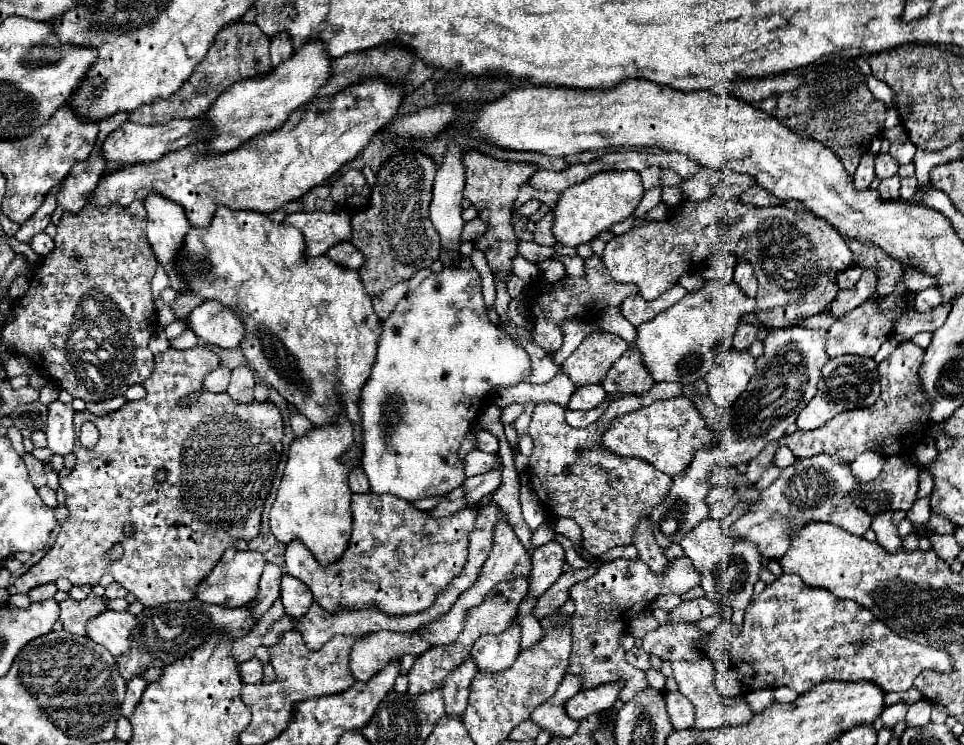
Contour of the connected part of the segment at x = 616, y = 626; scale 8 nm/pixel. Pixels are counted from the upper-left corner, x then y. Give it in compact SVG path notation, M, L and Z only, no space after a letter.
M618 558L612 562L604 562L594 576L590 576L588 580L576 584L570 588L570 600L574 602L574 614L570 616L570 634L572 634L572 652L570 652L570 664L566 668L566 674L574 674L582 678L582 690L588 688L596 688L600 684L608 684L608 682L624 682L624 688L620 690L620 700L622 702L630 702L638 692L648 688L648 680L646 674L634 666L630 666L626 662L626 652L621 646L621 638L627 632L627 628L632 616L640 614L642 610L648 608L648 604L660 596L660 594L684 594L690 588L696 588L700 584L700 572L692 566L692 562L688 562L688 558L680 558L680 562L670 562L666 574L662 576L654 576L648 566L642 560L626 560L626 558Z

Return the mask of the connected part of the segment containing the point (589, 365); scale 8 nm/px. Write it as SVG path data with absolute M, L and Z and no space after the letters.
M592 332L562 364L562 372L576 384L600 384L612 364L628 350L628 342L610 332Z

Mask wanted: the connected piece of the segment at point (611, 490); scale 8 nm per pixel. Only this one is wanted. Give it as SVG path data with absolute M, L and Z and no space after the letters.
M658 382L652 386L652 390L648 394L640 394L640 396L632 394L632 396L616 398L614 402L610 402L608 410L598 418L598 422L594 422L592 426L586 426L586 428L568 428L568 424L564 422L564 408L556 406L554 402L536 404L536 408L532 412L532 420L530 420L530 436L534 440L534 452L532 452L530 464L528 464L530 486L534 488L538 500L542 502L542 506L548 512L552 512L554 516L572 518L576 524L580 524L582 542L584 542L584 548L588 550L590 556L602 556L606 550L610 550L614 546L632 544L636 524L642 518L650 516L654 506L658 506L668 496L670 486L672 486L672 476L658 472L656 468L648 466L648 462L645 460L620 457L604 450L604 446L600 446L602 434L608 430L608 426L614 418L630 414L634 410L640 410L642 406L650 406L652 402L658 402L664 398L676 398L676 396L682 396L680 384Z

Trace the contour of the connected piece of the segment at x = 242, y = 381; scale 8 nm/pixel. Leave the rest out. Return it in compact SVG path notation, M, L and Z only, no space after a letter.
M238 366L232 370L232 380L228 384L228 394L232 398L236 398L238 402L252 402L254 396L252 396L252 390L254 390L254 374L248 366Z

